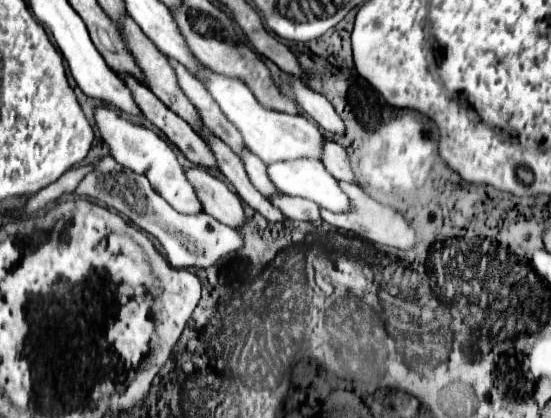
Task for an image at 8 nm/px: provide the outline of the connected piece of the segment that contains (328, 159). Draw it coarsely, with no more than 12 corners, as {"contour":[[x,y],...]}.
{"contour":[[334,141],[324,143],[322,163],[338,181],[356,183],[348,153]]}

